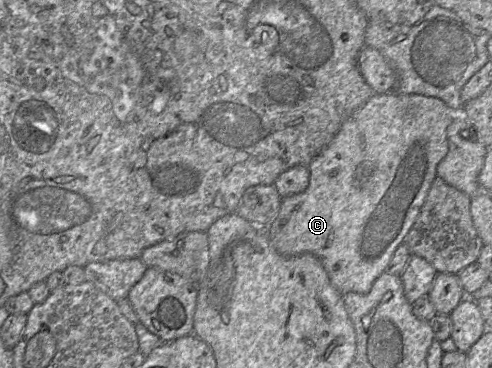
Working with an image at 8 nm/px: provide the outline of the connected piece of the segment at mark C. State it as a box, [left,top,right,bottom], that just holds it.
[262,92,467,295]

